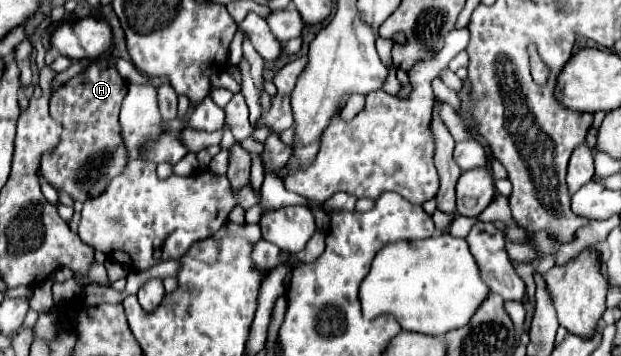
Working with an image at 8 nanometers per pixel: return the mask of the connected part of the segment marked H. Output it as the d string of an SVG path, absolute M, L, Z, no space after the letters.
M114 57L92 63L84 73L72 77L50 97L50 115L70 129L58 149L42 159L42 177L56 189L68 193L74 201L88 201L104 193L106 185L128 165L128 153L120 135L118 113L126 97L126 81L114 67Z

